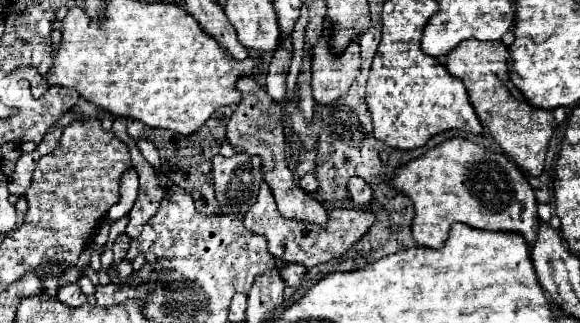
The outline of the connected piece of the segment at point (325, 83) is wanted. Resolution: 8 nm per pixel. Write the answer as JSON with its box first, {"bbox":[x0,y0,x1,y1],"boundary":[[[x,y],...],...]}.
{"bbox":[312,37,360,105],"boundary":[[[320,37],[312,49],[312,91],[318,105],[332,105],[340,99],[360,73],[360,47],[356,41],[342,55],[334,55],[328,39]]]}

